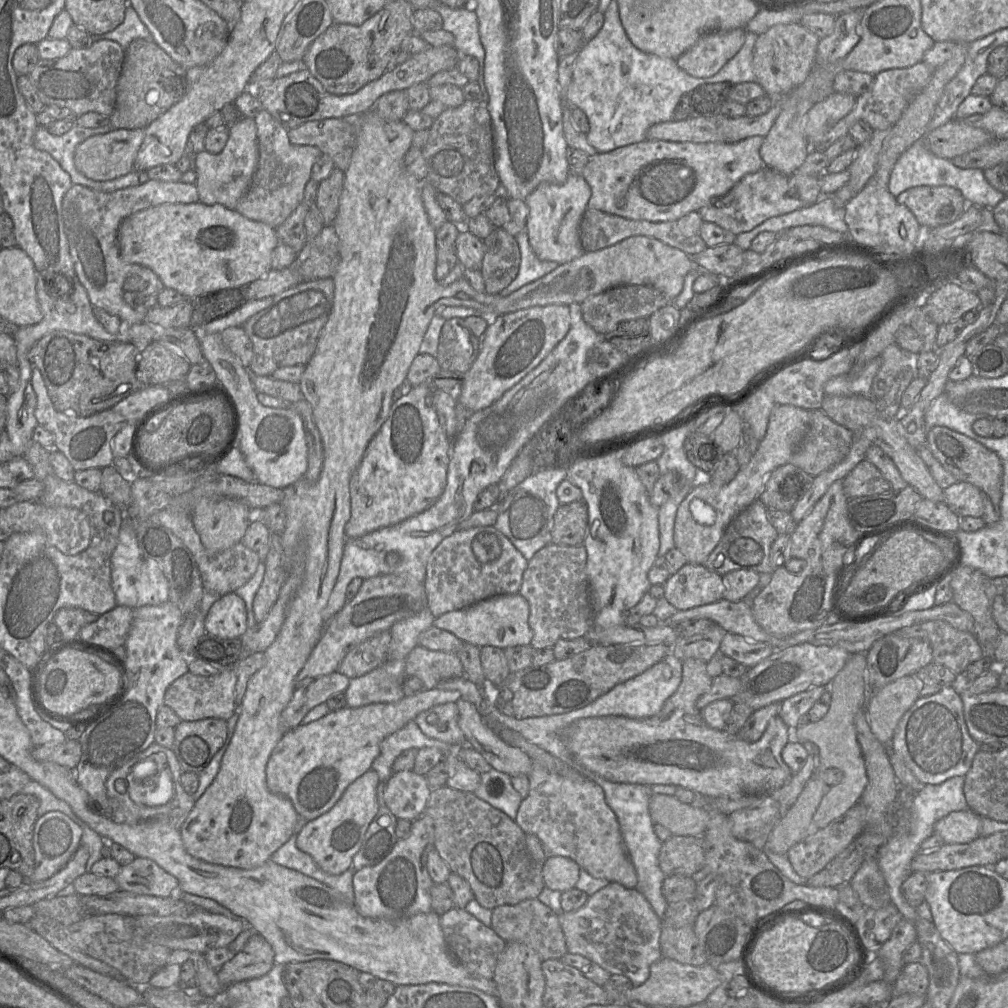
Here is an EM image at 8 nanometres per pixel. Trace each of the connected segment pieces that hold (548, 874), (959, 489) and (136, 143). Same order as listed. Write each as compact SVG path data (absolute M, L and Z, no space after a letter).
M552 856L543 862L541 869L545 887L563 893L575 887L581 868L570 858Z
M957 482L943 490L945 503L960 517L982 517L984 503L980 490L971 483Z
M113 129L109 133L94 135L80 143L74 153L76 169L95 181L109 181L134 170L138 150L144 140L145 129Z

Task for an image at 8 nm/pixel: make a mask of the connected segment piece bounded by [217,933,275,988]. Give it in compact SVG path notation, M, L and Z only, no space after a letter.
M259 933L252 935L243 949L217 970L223 987L234 983L259 978L267 974L274 965L274 951Z

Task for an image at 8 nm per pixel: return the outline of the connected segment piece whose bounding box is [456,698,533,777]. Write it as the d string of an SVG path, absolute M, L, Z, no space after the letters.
M460 698L456 705L458 725L464 734L467 746L478 751L493 769L511 777L530 773L533 765L530 757L521 749L506 743L485 722L472 703Z

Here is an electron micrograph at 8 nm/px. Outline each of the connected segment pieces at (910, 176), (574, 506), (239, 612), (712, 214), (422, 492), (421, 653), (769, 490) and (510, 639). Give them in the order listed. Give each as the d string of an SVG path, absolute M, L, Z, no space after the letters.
M927 133L899 157L891 171L888 190L896 198L912 187L943 185L958 189L968 204L973 204L979 208L989 207L993 209L1005 197L1004 193L989 184L982 169L961 169L956 167L951 160L935 156L927 147Z
M584 500L560 504L554 515L551 543L560 546L583 544L587 525L588 512Z
M235 592L219 597L205 620L205 630L222 639L241 638L248 630L245 601Z
M762 167L745 174L729 191L712 197L698 209L703 221L713 222L735 235L753 229L763 221L807 206L797 197L789 195L789 176L772 168Z
M431 382L421 383L395 400L386 421L368 444L350 480L351 516L345 526L347 538L360 538L375 530L399 524L430 508L443 494L453 440L445 434L434 408L434 389Z
M420 645L406 657L405 674L421 679L426 689L435 688L446 679L465 677L457 653L429 650Z
M791 463L777 467L766 479L757 498L767 509L790 512L814 477Z
M519 593L494 596L469 607L442 614L434 625L449 631L462 640L481 648L493 646L506 649L513 646L531 645L532 631L528 624L529 604Z

